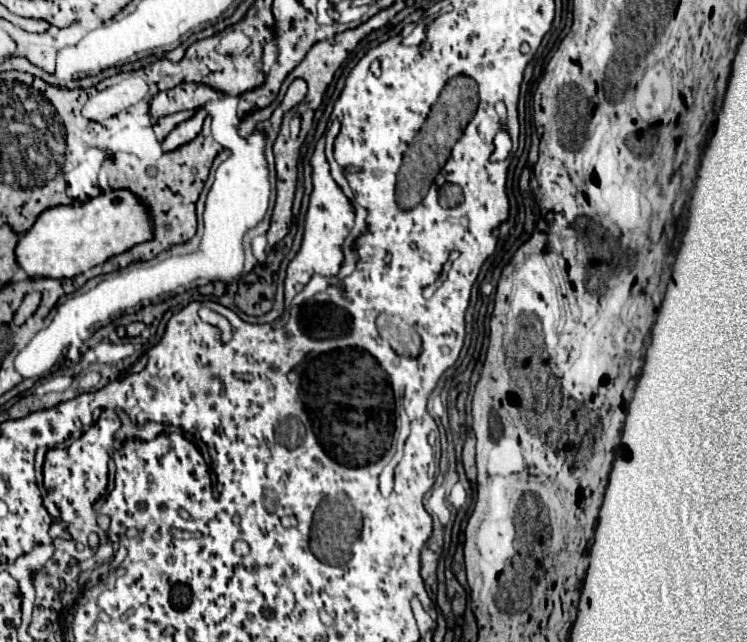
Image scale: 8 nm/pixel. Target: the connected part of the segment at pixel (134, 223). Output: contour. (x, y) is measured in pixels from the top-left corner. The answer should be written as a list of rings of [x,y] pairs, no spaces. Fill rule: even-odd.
[[[126,189],[102,193],[82,205],[58,205],[42,217],[18,241],[18,265],[30,279],[72,279],[106,259],[152,239],[152,221],[138,197]]]

